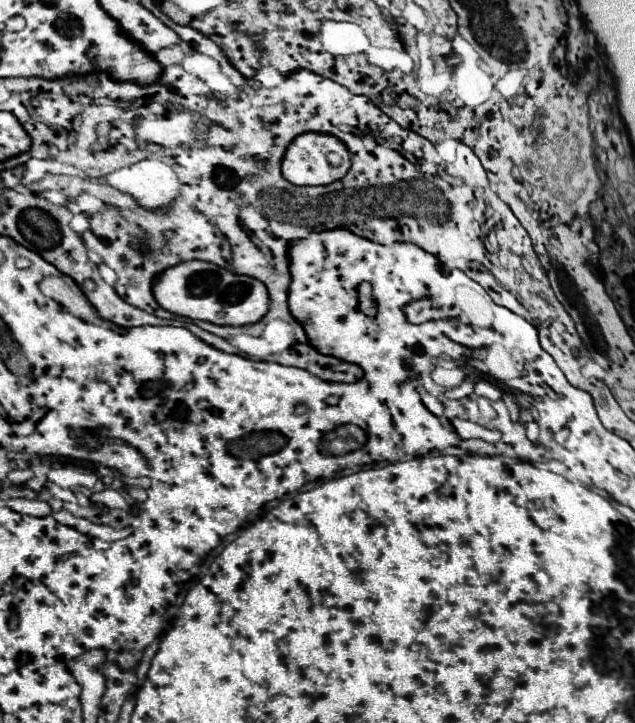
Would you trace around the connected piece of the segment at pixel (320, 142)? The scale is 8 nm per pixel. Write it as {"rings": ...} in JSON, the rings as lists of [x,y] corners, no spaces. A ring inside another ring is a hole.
{"rings":[[[302,134],[286,150],[282,160],[282,174],[296,186],[324,186],[340,180],[350,170],[350,152],[334,136],[328,134]]]}

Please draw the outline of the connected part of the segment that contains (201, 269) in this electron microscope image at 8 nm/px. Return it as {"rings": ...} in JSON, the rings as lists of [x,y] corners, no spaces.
{"rings":[[[200,260],[182,262],[162,272],[154,280],[154,298],[164,310],[172,314],[186,316],[192,320],[206,320],[222,326],[254,324],[266,316],[270,306],[270,296],[260,280],[252,276],[234,274],[226,268]]]}

